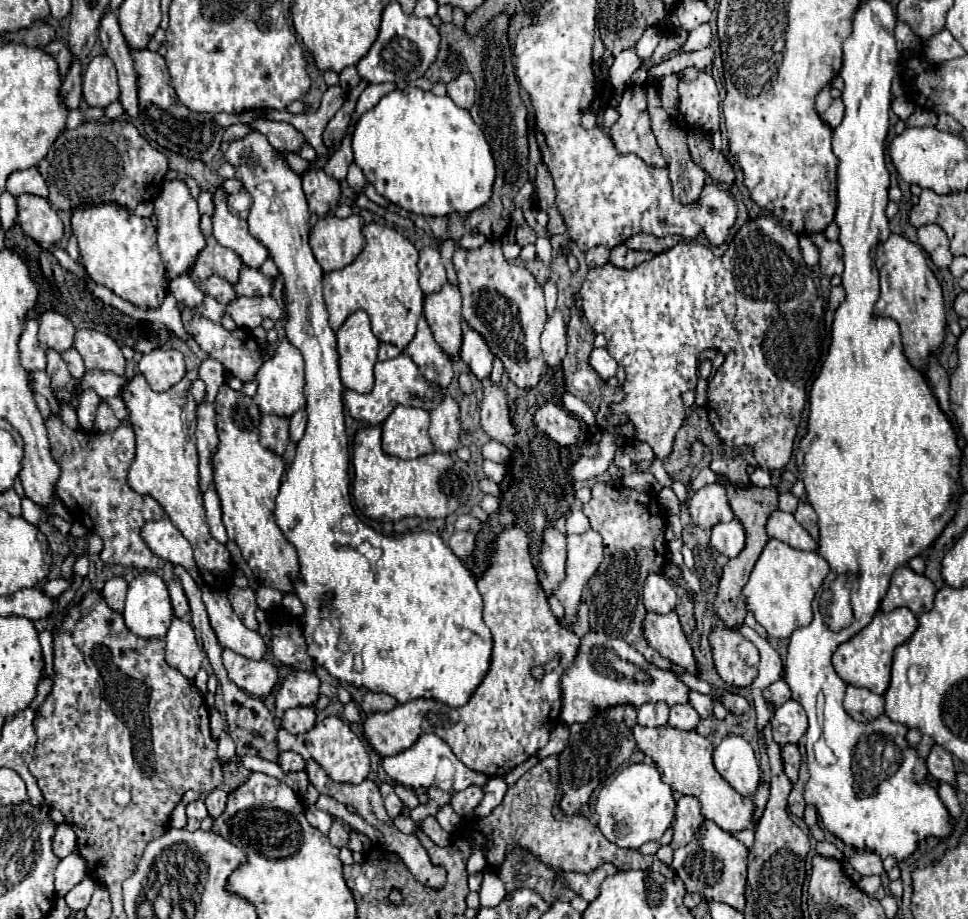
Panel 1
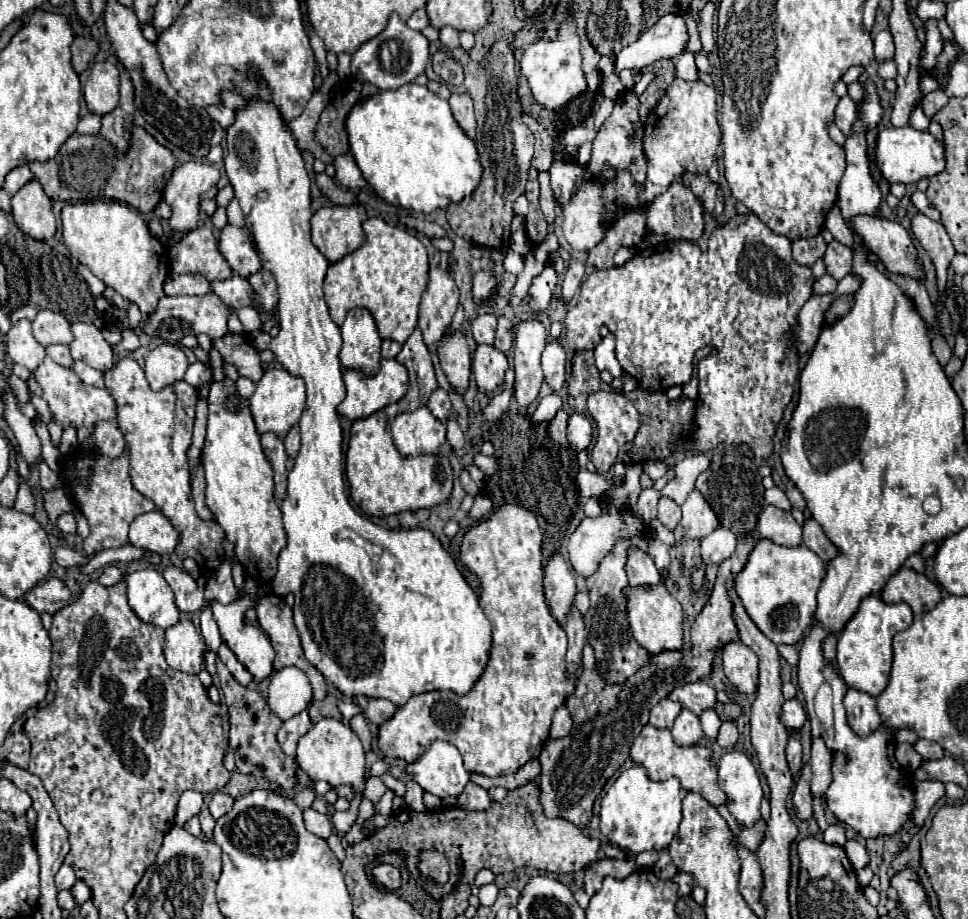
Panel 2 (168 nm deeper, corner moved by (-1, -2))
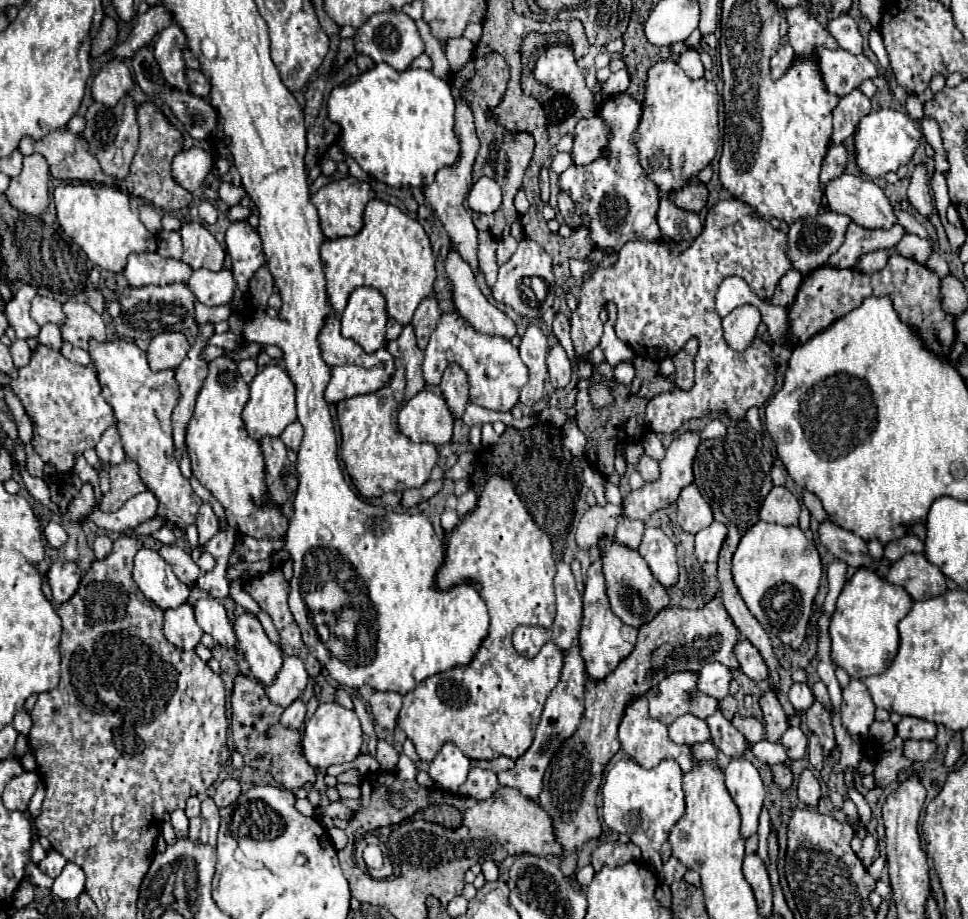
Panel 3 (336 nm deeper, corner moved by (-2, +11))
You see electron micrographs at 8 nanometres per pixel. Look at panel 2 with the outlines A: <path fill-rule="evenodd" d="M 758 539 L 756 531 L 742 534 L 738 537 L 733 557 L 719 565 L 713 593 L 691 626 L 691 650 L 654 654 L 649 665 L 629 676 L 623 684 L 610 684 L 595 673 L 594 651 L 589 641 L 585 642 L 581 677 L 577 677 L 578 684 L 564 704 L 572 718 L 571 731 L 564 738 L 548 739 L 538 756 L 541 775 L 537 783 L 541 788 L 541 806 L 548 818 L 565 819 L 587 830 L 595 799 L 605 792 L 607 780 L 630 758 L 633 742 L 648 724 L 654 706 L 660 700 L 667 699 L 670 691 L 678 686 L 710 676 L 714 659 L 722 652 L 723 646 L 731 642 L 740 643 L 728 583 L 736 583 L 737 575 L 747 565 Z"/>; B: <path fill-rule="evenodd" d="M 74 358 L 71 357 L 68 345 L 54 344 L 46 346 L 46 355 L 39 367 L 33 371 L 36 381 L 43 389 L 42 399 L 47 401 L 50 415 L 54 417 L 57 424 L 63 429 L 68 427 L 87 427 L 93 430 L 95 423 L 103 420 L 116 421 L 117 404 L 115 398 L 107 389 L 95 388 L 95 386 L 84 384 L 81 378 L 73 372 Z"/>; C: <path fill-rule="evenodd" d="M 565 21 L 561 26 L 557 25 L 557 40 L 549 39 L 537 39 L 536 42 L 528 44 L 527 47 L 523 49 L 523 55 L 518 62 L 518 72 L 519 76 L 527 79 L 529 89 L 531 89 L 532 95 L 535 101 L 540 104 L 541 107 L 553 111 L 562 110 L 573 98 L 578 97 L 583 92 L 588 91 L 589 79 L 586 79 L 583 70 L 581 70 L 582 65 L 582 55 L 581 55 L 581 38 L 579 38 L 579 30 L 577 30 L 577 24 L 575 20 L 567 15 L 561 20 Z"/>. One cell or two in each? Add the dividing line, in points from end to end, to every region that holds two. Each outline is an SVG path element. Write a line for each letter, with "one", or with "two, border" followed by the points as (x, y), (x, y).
A: one
B: two, border (46, 355), (54, 361), (71, 368)
C: one

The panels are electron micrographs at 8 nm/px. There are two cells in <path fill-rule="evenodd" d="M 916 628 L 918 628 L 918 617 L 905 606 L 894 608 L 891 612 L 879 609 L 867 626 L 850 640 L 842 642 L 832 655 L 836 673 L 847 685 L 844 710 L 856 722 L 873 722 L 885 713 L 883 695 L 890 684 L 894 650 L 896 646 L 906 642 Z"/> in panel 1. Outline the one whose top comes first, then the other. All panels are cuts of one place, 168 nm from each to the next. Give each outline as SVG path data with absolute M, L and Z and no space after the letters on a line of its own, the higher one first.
M905 606L894 608L891 612L879 609L867 626L838 646L832 655L836 673L846 685L868 688L875 694L884 695L890 684L894 650L906 642L916 628L918 617Z
M847 685L843 705L844 710L856 722L873 722L885 713L883 695L875 694L868 688Z

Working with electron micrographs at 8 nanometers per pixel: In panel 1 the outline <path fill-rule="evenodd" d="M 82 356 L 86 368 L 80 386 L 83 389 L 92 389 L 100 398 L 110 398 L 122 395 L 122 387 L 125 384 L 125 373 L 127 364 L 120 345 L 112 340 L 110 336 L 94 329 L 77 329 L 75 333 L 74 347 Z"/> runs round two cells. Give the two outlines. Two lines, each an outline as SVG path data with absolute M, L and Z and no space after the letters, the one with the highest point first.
M77 329L73 348L82 356L86 370L125 376L129 362L122 355L120 345L107 334L94 329Z
M85 370L80 381L83 389L92 389L100 398L110 398L122 395L122 387L125 384L123 376L117 376L113 372Z

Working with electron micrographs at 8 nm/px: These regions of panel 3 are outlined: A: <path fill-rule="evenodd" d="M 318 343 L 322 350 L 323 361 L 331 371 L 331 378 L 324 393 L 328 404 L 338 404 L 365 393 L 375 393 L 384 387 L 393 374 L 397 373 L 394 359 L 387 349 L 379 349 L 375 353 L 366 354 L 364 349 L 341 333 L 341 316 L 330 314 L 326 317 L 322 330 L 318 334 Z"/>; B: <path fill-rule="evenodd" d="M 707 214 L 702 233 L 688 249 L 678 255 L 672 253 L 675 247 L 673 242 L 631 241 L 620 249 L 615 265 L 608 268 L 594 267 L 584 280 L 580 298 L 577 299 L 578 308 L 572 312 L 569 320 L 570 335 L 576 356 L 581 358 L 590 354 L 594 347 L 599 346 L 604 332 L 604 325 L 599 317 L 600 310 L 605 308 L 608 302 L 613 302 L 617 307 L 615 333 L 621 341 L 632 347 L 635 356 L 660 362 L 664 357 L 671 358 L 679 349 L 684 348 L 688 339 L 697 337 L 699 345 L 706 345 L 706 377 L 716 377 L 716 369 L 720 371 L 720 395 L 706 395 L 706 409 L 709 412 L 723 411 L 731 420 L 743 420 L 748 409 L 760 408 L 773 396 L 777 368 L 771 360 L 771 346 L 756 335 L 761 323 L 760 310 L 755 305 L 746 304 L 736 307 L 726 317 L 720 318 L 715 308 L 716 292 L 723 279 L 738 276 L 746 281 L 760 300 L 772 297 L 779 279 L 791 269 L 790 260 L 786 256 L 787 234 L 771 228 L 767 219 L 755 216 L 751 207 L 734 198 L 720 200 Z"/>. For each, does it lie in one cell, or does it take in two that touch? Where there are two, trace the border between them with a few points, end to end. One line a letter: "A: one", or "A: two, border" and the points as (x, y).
A: one
B: two, border (721, 318), (723, 338), (735, 351), (741, 351), (748, 347), (756, 338)

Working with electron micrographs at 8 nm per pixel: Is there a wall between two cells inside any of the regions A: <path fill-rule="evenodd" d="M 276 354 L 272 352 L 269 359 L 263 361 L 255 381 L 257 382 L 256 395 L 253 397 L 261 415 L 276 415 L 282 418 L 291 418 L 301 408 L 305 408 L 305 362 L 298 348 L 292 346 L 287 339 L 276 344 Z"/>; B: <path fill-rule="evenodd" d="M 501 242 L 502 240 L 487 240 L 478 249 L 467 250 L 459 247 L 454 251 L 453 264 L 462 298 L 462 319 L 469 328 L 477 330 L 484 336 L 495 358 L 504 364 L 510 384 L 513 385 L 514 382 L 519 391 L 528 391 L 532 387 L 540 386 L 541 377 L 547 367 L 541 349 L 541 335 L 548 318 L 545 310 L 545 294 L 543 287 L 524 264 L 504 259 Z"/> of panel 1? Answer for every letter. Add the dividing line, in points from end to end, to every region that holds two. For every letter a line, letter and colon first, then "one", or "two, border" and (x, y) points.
A: one
B: one

